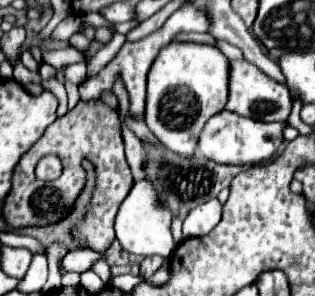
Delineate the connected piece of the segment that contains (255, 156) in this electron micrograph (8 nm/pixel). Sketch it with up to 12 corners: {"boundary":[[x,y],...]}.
{"boundary":[[213,115],[197,153],[247,165],[273,157],[287,123]]}

